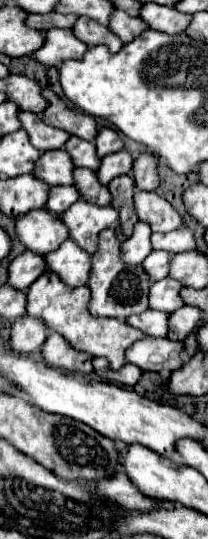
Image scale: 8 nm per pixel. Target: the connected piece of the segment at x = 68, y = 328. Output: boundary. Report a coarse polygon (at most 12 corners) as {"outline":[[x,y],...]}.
{"outline":[[45,272],[27,290],[27,314],[75,350],[125,366],[145,334],[89,312],[89,286]]}

